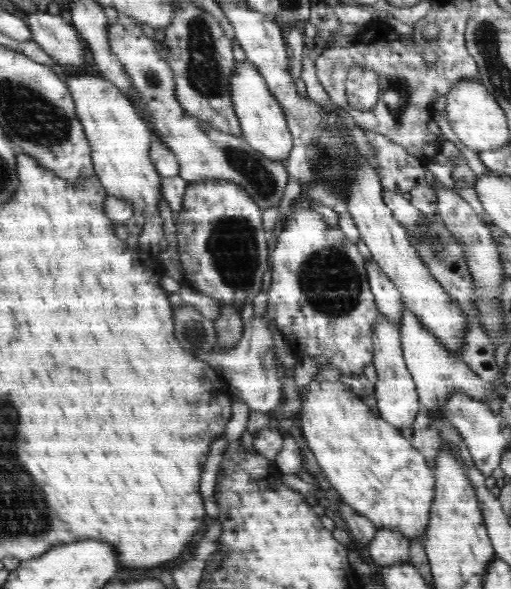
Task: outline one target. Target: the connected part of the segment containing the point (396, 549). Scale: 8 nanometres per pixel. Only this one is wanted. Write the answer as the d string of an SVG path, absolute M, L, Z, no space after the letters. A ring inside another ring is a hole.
M378 528L371 544L369 553L379 566L395 566L409 564L410 540L397 529Z

